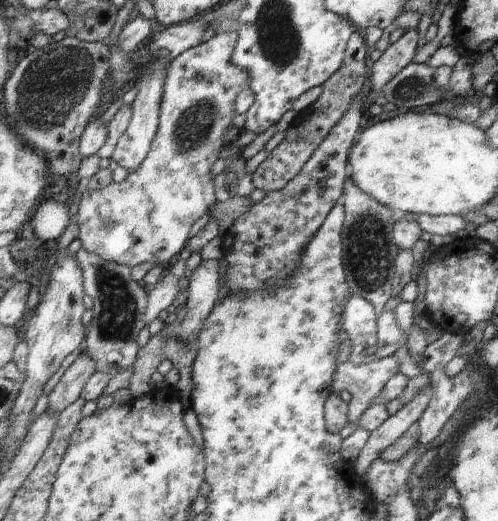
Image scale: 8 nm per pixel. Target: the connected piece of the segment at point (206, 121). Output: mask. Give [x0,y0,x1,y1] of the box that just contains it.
[80,33,250,267]

